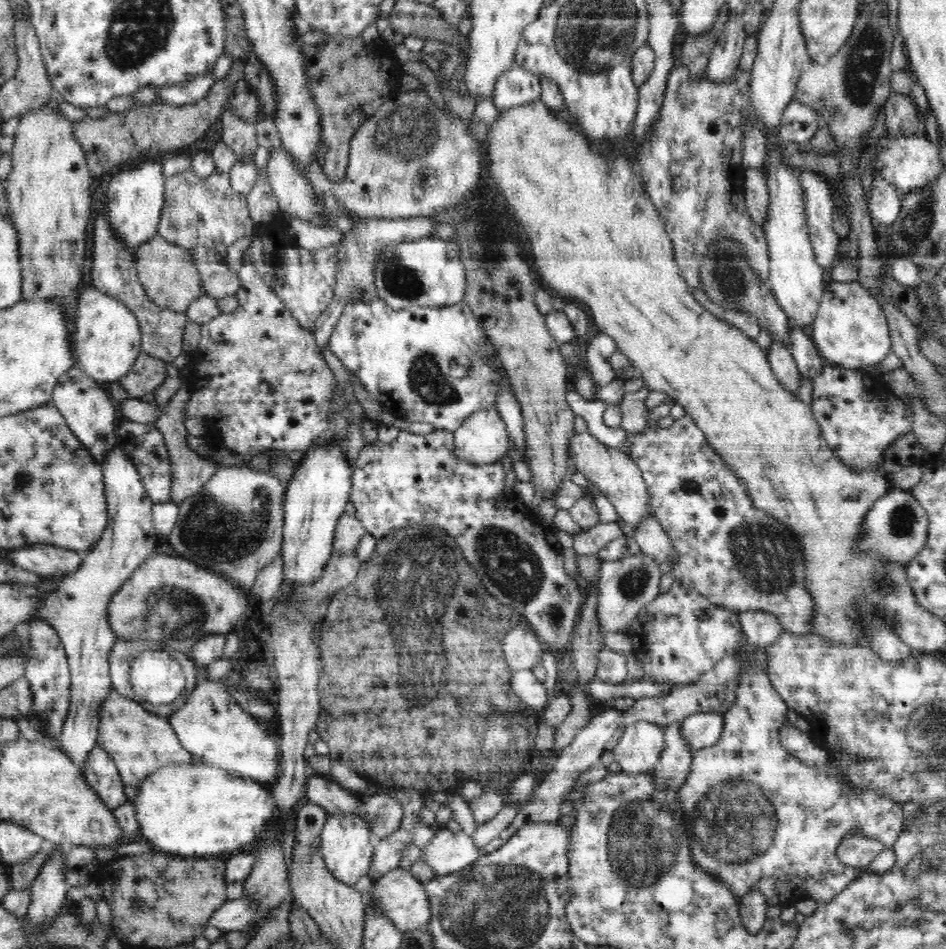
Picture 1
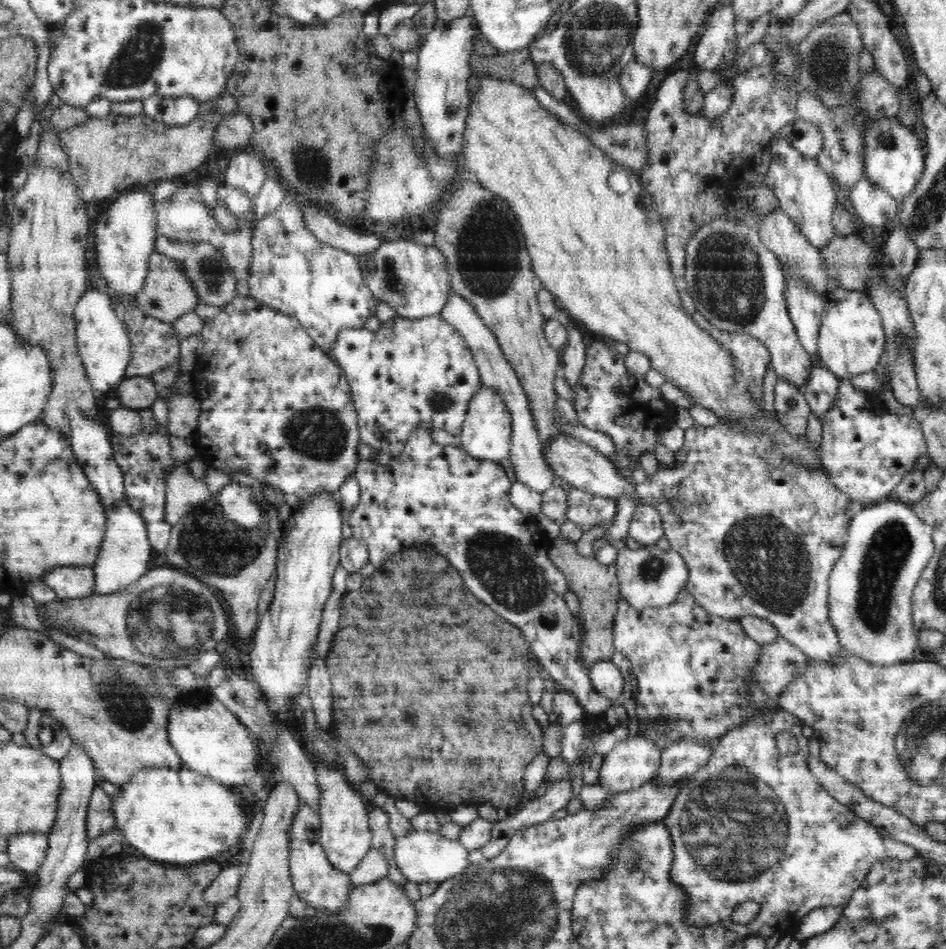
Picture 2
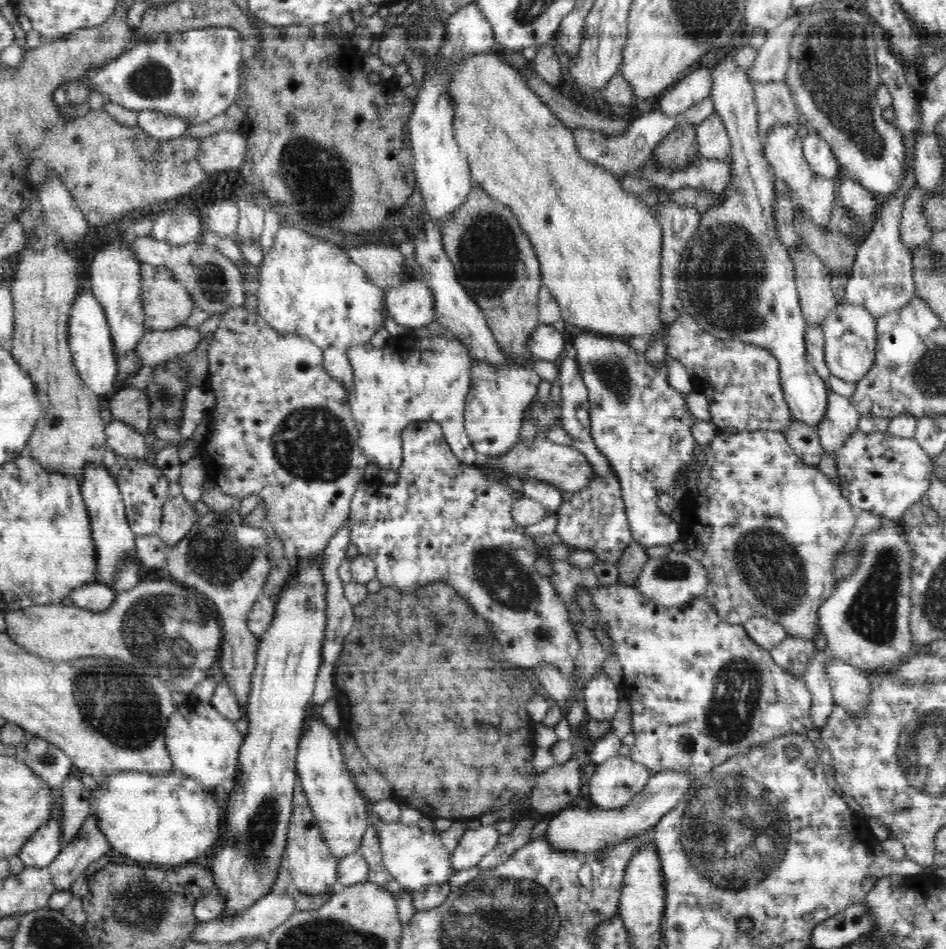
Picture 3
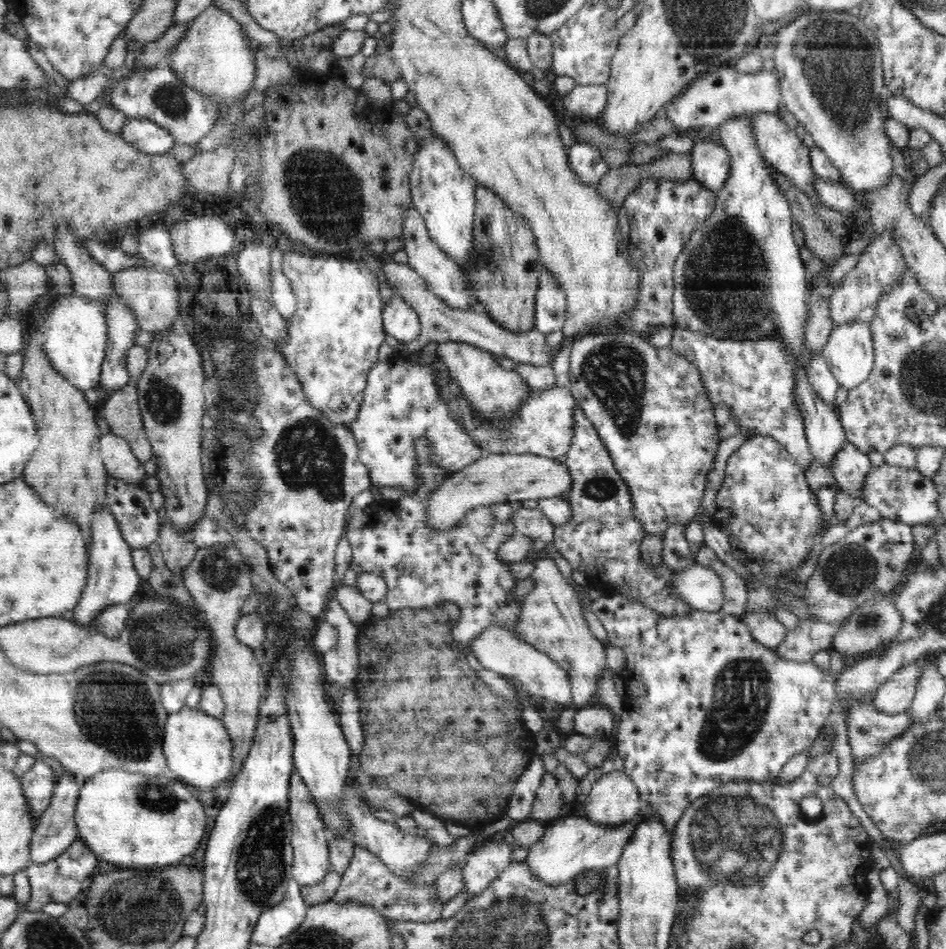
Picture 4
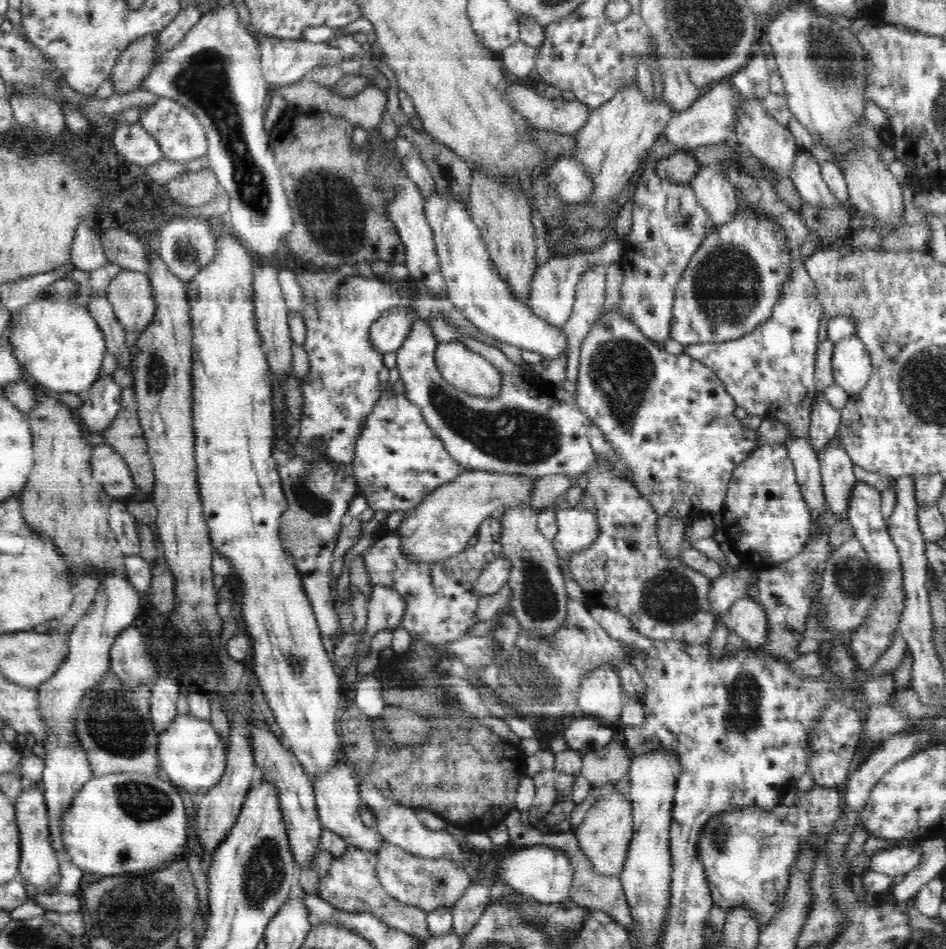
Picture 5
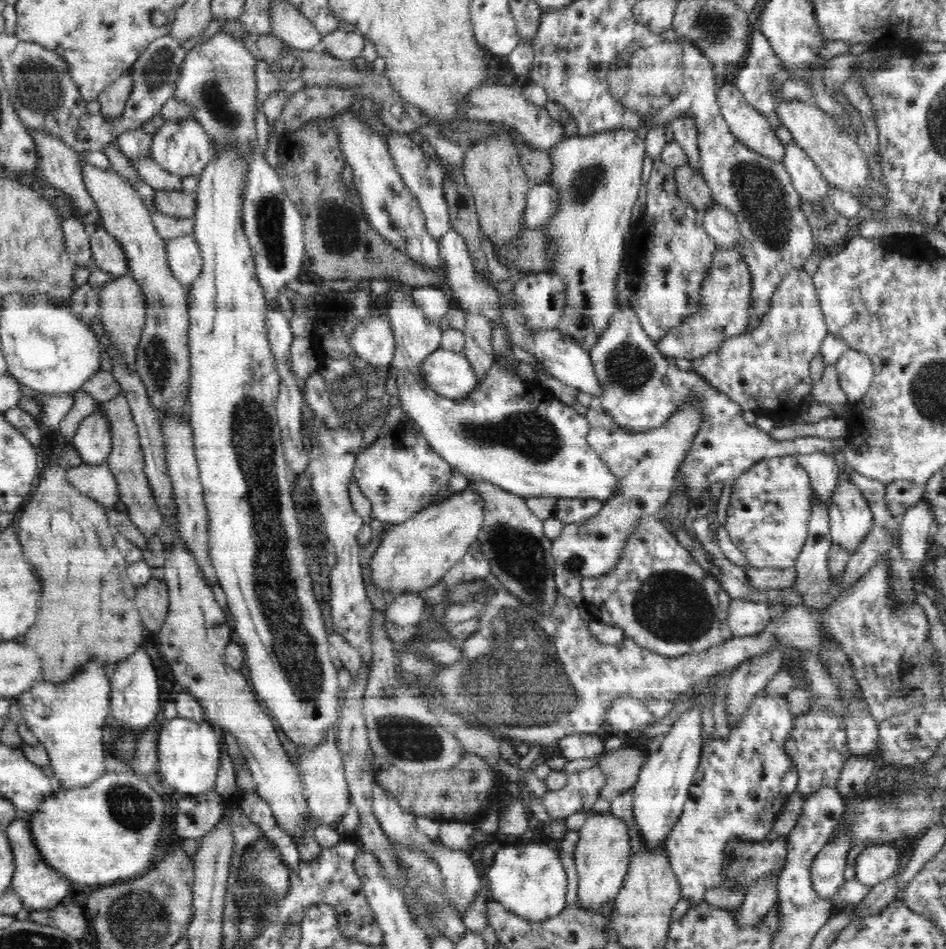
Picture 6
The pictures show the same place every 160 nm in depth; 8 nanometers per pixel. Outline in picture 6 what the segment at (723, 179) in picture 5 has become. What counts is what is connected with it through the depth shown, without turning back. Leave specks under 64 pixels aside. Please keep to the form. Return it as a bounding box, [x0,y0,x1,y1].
[702,201,743,248]

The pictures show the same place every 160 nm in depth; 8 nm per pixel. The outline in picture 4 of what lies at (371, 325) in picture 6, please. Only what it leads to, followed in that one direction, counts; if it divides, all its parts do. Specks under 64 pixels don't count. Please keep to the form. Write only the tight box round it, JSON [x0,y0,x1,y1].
[382,296,420,346]

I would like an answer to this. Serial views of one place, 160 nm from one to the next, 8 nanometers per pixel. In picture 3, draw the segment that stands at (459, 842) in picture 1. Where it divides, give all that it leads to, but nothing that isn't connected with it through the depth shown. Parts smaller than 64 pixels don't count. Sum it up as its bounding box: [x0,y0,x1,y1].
[369,812,454,891]

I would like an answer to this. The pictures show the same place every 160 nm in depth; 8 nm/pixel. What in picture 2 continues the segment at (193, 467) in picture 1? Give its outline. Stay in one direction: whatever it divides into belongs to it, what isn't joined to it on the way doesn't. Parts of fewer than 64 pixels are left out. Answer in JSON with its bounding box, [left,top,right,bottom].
[165,394,211,526]

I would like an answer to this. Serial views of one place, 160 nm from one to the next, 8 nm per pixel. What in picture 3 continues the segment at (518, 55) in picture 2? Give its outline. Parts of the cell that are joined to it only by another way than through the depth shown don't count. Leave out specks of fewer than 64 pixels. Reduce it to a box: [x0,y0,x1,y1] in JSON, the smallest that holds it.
[519,61,627,135]

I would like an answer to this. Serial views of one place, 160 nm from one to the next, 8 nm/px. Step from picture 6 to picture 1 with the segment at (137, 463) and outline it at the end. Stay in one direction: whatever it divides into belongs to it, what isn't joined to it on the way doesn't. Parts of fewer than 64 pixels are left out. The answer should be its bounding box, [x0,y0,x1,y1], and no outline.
[118,351,166,399]

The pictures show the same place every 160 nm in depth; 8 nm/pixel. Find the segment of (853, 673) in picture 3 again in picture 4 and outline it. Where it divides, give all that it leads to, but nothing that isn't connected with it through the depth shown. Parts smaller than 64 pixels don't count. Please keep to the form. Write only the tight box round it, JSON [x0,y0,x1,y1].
[845,698,913,763]

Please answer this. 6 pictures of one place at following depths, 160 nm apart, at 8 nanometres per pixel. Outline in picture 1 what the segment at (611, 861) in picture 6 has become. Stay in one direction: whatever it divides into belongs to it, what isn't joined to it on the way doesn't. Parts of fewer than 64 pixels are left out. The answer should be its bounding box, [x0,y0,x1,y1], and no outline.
[612,720,664,774]

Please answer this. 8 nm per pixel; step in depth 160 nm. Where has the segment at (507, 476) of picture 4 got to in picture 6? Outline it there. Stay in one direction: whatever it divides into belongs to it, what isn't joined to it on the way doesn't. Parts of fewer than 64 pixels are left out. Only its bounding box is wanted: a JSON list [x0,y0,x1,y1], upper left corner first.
[371,487,484,593]

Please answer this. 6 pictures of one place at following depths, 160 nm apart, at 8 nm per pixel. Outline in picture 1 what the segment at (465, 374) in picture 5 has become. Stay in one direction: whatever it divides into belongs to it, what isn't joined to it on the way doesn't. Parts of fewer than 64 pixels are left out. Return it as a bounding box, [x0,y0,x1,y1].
[453,408,509,464]

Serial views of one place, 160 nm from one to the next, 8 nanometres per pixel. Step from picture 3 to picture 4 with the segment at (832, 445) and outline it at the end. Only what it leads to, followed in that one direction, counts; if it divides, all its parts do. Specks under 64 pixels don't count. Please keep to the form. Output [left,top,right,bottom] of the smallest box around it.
[831,439,872,503]

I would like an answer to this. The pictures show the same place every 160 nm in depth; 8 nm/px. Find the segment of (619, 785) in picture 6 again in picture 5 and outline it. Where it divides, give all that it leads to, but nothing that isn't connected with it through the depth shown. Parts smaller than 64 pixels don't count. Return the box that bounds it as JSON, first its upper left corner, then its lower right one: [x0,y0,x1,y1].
[580,742,630,788]

